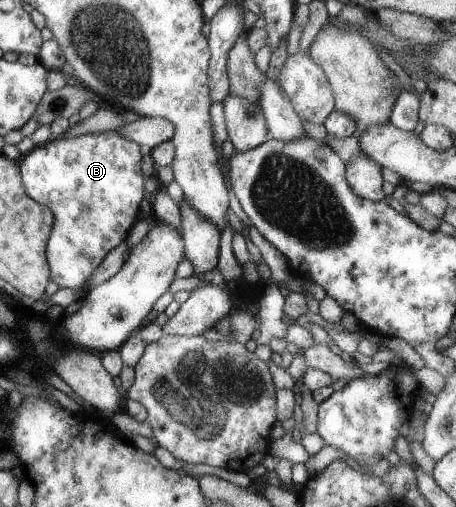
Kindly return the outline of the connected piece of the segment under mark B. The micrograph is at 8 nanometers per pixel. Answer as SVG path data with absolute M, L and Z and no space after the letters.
M116 131L56 138L35 147L18 163L28 197L47 206L55 215L55 226L47 242L51 286L84 290L86 281L112 249L123 244L138 219L144 199L142 155L134 141Z

